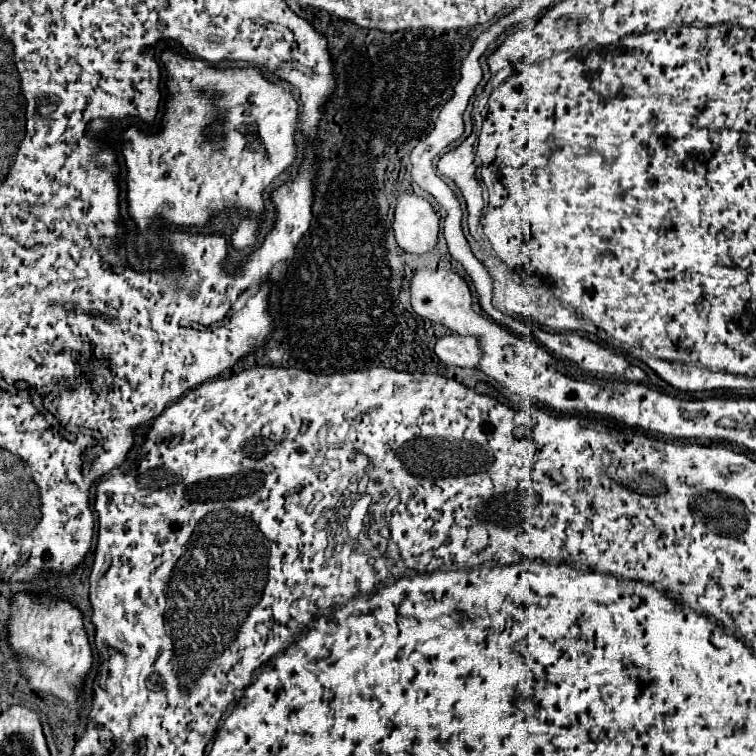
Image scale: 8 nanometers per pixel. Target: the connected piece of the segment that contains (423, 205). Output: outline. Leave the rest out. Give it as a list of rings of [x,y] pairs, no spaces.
[[[399,195],[393,229],[405,253],[425,255],[437,245],[439,217],[423,197]]]

